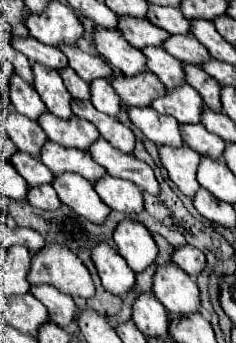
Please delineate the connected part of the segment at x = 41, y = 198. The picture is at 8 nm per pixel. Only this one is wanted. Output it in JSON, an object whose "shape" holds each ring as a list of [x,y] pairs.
{"shape":[[[52,186],[30,188],[28,202],[38,210],[58,210],[62,206],[62,202],[60,202],[60,198]]]}

